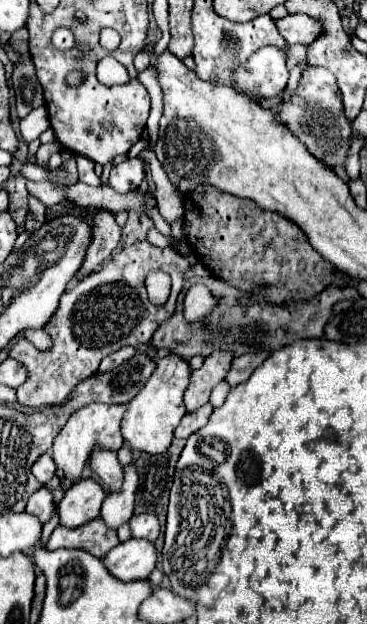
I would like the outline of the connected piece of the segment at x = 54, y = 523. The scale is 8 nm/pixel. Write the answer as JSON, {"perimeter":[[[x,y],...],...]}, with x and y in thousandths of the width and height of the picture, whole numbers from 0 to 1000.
{"perimeter":[[[150,808],[150,822],[144,829],[117,841],[114,857],[112,857],[112,867],[117,877],[125,875],[125,870],[142,854],[142,851],[161,841],[161,825],[155,821],[158,808]]]}

